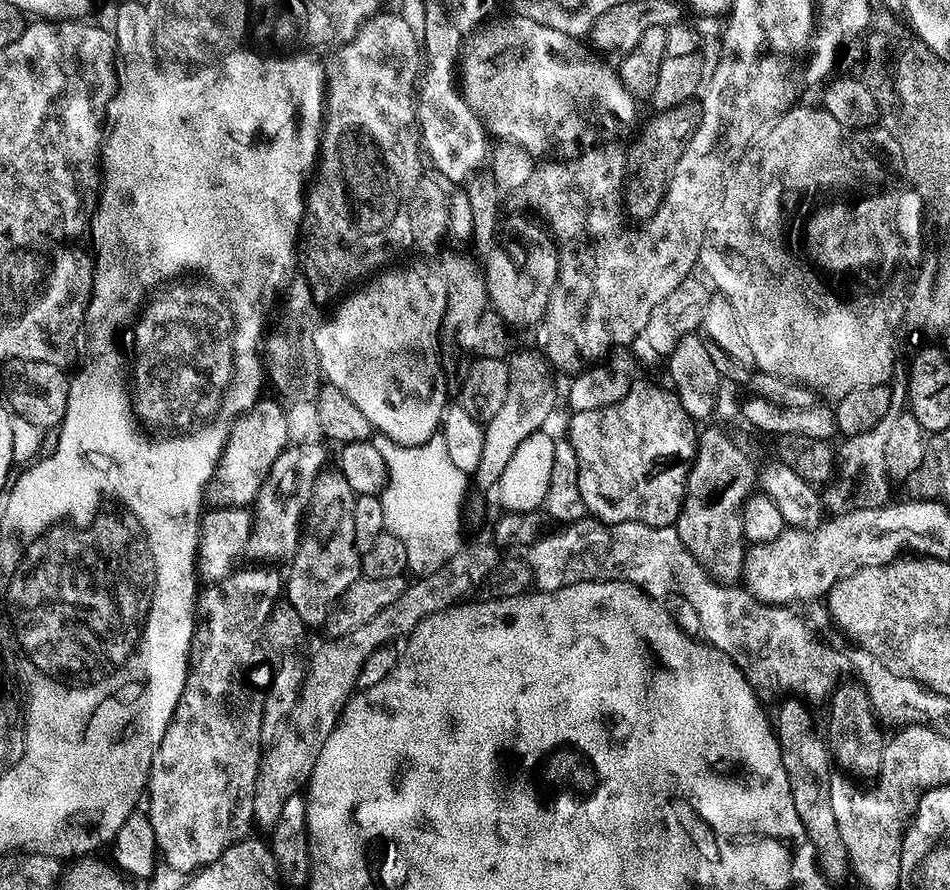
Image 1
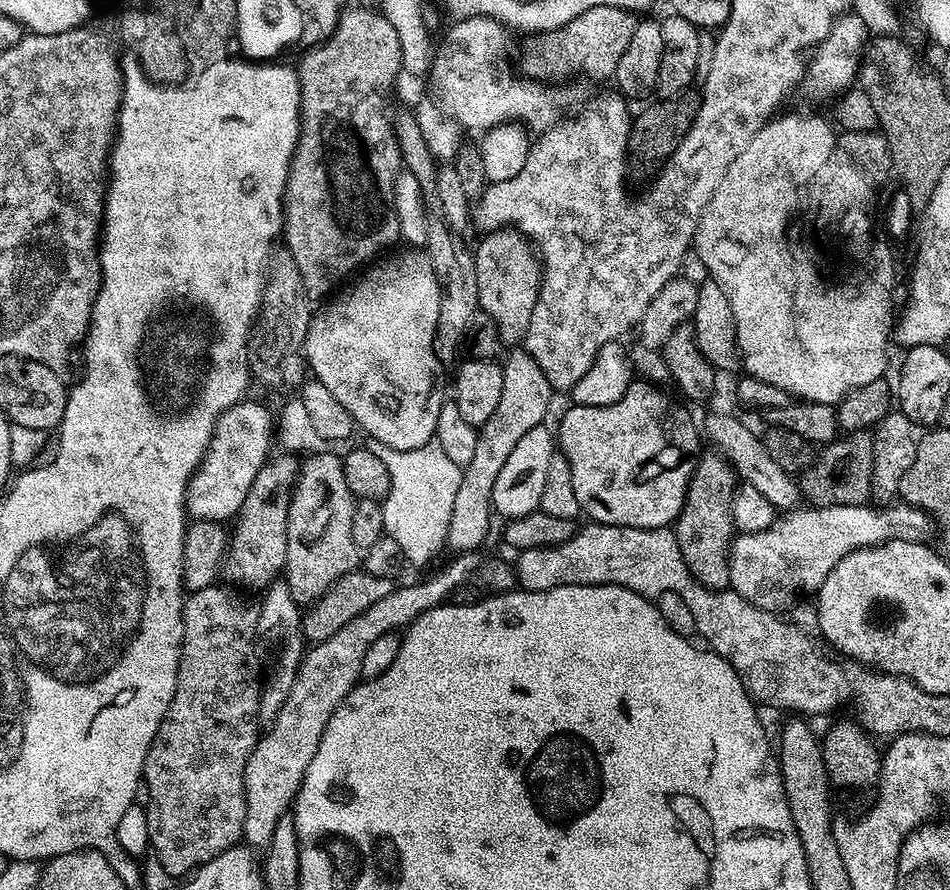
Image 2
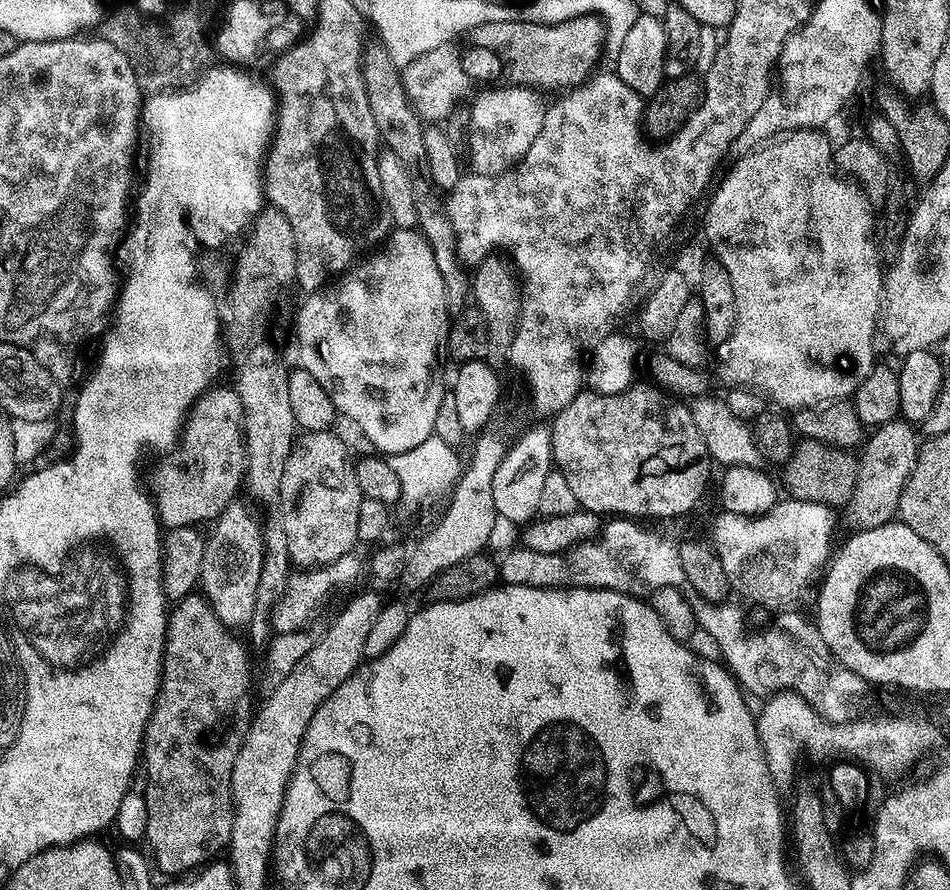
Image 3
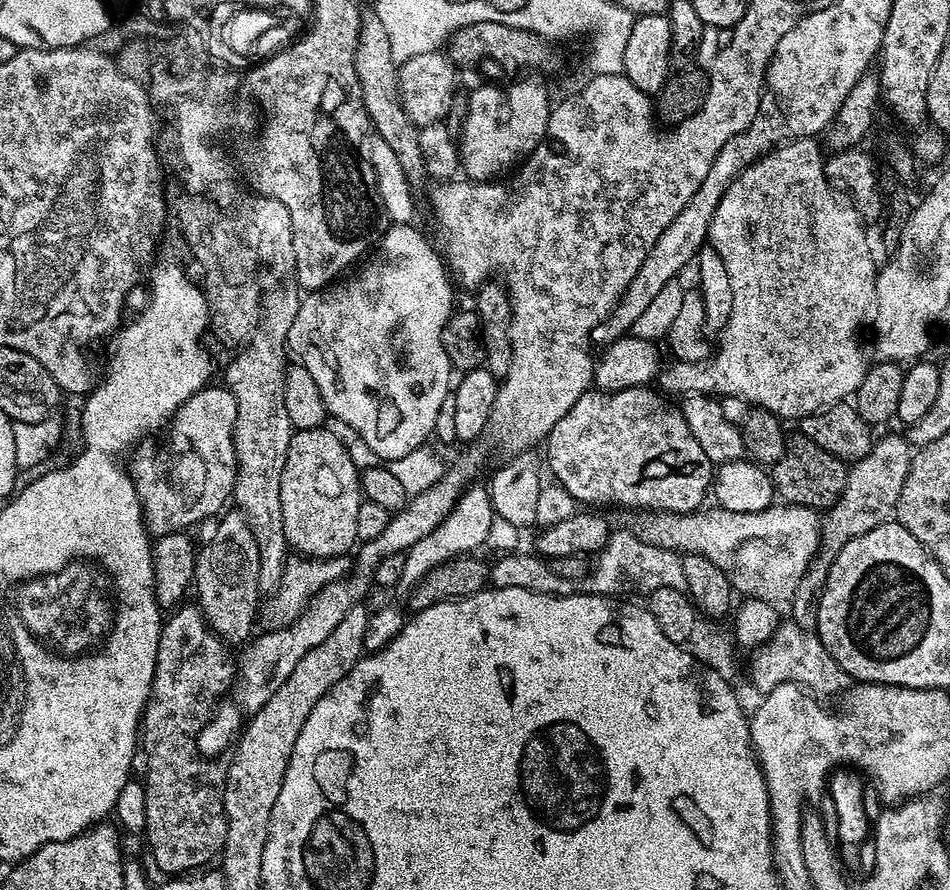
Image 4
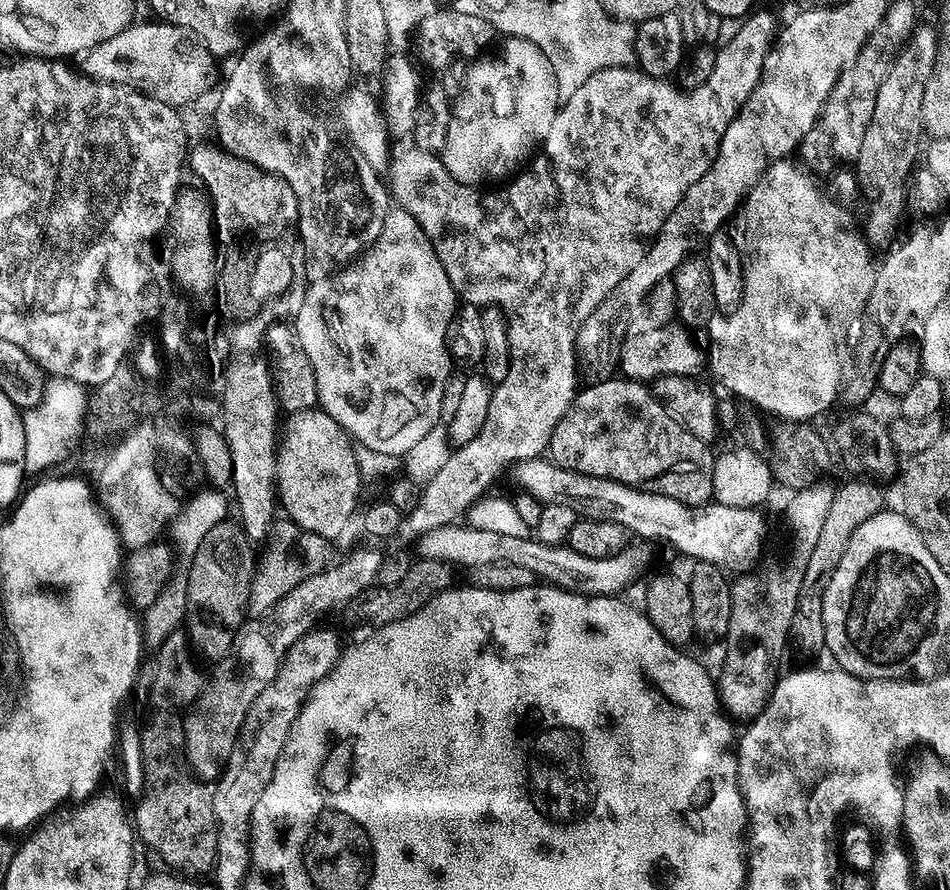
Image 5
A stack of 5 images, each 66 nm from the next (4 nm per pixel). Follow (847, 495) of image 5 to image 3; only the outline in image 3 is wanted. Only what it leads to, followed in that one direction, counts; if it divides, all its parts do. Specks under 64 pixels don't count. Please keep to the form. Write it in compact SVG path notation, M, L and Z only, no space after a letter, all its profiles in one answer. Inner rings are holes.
M897 418L880 425L863 441L858 452L858 482L854 486L850 511L861 529L877 528L883 524L893 523L900 510L902 490L908 476L916 465L918 439L911 423ZM868 440L868 441L867 441ZM864 448L864 449L863 449ZM861 451L861 452L860 452Z

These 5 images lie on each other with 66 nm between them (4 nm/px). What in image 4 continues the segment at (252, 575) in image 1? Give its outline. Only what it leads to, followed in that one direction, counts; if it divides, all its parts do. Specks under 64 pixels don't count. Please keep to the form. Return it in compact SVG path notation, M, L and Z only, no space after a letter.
M188 603L177 607L173 611L177 612L163 621L152 692L138 733L142 760L144 756L142 783L146 794L143 835L148 836L153 862L168 872L164 874L188 874L211 865L208 863L223 853L226 842L222 791L226 768L200 753L196 736L213 708L233 687L238 676L236 660L233 653L232 656L228 653L229 645L208 625L199 607Z

